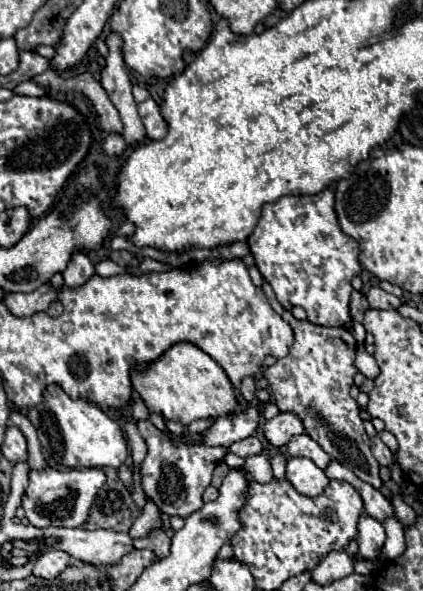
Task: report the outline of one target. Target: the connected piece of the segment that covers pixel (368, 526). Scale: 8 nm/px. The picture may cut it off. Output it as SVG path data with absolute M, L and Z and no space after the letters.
M362 514L358 522L358 544L360 544L360 556L364 560L376 560L384 548L384 526L382 522Z

